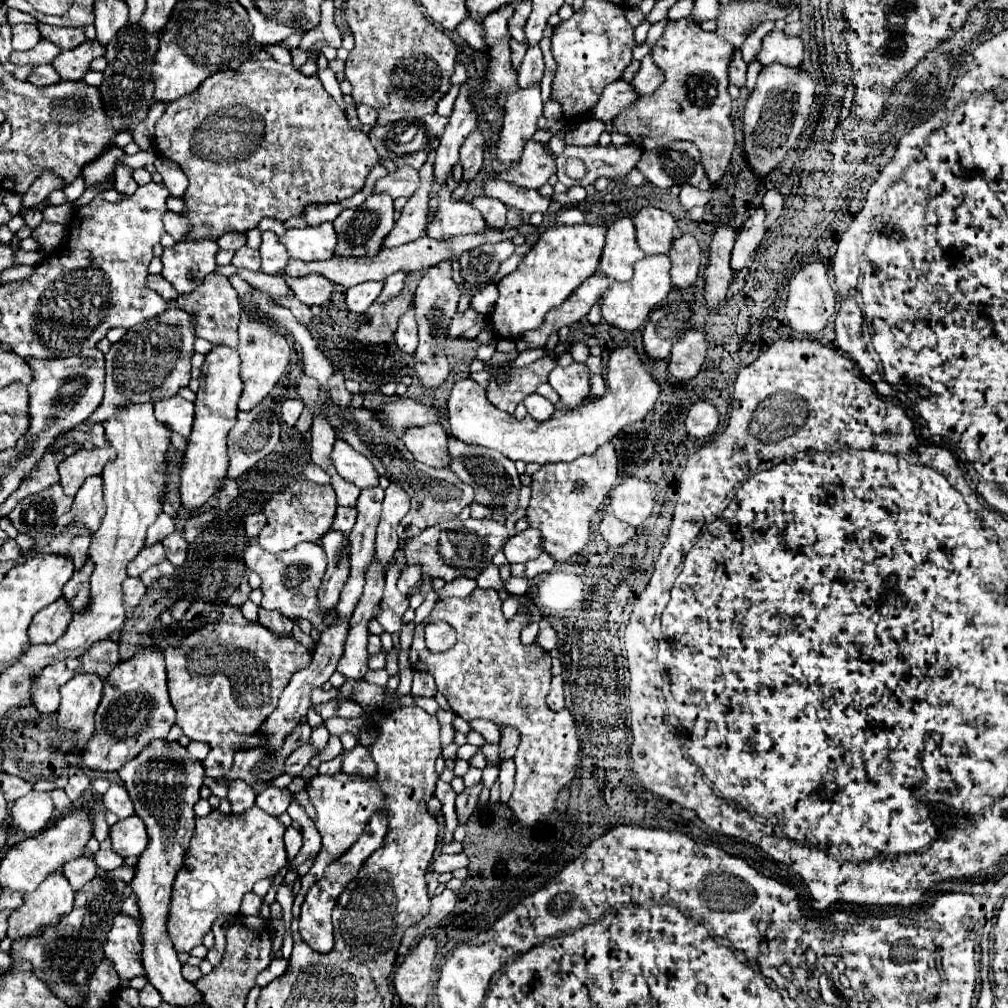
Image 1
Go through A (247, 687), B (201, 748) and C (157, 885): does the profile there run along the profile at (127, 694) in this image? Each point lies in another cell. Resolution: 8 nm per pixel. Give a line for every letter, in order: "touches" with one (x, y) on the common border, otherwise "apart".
A: touches (167, 687)
B: apart
C: touches (140, 752)

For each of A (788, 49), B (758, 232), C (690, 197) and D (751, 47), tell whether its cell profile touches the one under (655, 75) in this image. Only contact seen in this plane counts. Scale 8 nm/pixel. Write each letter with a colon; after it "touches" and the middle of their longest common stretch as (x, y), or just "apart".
A: apart
B: apart
C: apart
D: apart

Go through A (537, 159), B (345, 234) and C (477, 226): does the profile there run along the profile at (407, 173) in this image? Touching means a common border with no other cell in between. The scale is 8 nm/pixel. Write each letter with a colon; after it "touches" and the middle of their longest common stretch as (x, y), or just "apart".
A: apart
B: touches (385, 192)
C: apart

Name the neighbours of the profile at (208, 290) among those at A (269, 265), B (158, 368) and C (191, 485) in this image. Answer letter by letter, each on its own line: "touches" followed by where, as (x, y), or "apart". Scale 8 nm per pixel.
A: apart
B: touches (191, 314)
C: touches (226, 346)

